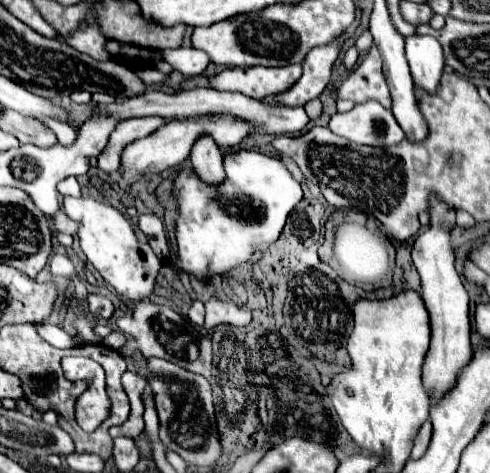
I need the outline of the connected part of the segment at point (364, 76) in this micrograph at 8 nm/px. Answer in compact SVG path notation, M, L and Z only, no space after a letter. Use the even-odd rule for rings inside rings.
M372 47L364 63L350 71L348 79L342 81L342 85L336 91L336 99L350 99L354 103L376 99L386 109L390 109L390 89L386 85L381 55L376 47Z

